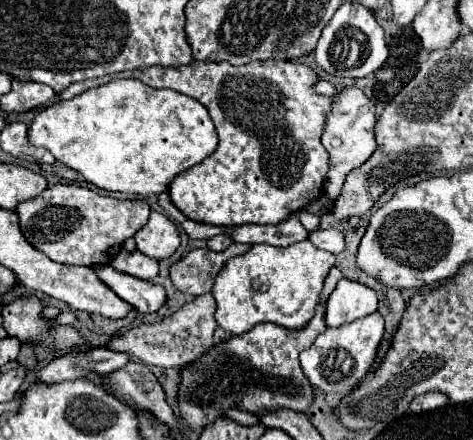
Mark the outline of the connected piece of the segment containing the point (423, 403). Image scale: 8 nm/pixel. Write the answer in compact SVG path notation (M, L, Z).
M425 392L421 396L417 396L413 402L411 402L411 410L415 414L421 414L421 412L431 412L431 410L437 410L437 408L443 408L449 404L449 398L447 394L443 392Z

